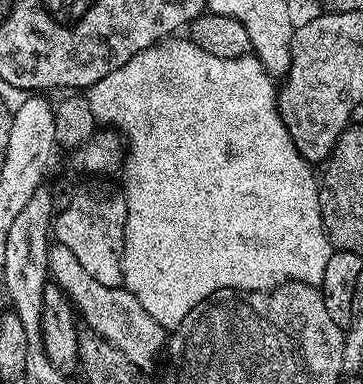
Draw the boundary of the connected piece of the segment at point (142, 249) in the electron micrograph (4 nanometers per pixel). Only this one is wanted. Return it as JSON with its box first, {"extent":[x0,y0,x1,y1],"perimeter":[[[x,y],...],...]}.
{"extent":[87,37,331,329],"perimeter":[[[170,37],[156,43],[153,47],[143,49],[138,55],[131,57],[131,61],[127,61],[127,65],[123,65],[111,73],[107,73],[107,77],[103,77],[103,81],[95,81],[95,85],[91,85],[87,89],[87,98],[91,105],[91,113],[97,118],[98,124],[116,131],[121,136],[127,148],[123,164],[123,176],[125,175],[123,194],[127,201],[127,221],[125,222],[125,244],[123,245],[123,253],[121,254],[121,281],[125,290],[130,291],[135,297],[135,301],[139,301],[139,305],[143,305],[143,309],[147,309],[147,313],[151,313],[151,317],[155,317],[155,321],[159,321],[159,325],[163,325],[166,329],[179,326],[183,321],[183,317],[187,317],[187,313],[191,313],[191,309],[195,309],[204,299],[220,291],[274,291],[276,287],[281,287],[284,283],[319,285],[323,281],[323,273],[327,269],[327,261],[331,254],[329,239],[325,236],[321,206],[319,205],[319,179],[316,174],[313,176],[314,168],[306,163],[305,158],[299,153],[299,149],[291,141],[291,133],[287,133],[287,125],[283,125],[281,114],[277,111],[278,88],[275,86],[274,76],[268,75],[265,72],[257,56],[252,53],[243,57],[211,57],[211,53],[199,49],[199,45],[195,45],[192,39],[188,37],[177,38],[181,37]]]}

